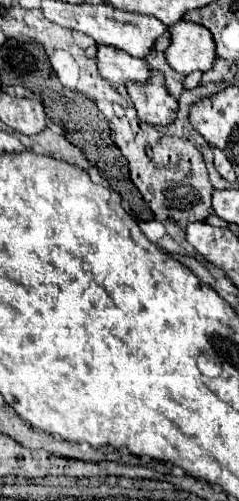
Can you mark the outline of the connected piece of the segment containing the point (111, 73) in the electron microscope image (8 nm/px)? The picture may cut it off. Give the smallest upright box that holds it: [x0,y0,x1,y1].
[97,45,149,87]

